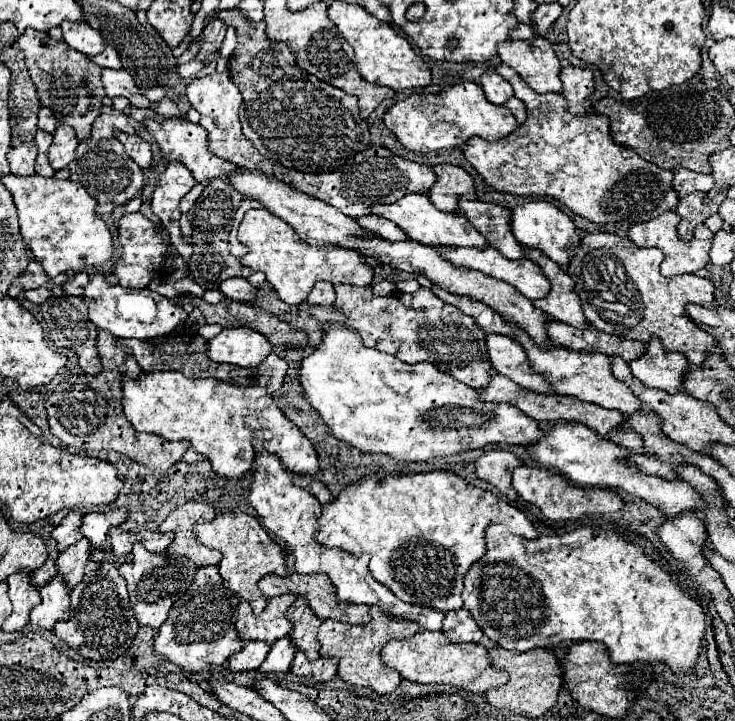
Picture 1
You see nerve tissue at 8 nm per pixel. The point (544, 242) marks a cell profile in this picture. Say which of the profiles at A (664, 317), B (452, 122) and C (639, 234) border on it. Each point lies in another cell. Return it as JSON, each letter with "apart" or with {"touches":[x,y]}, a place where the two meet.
{"A":{"touches":[572,249]},"B":"apart","C":"apart"}

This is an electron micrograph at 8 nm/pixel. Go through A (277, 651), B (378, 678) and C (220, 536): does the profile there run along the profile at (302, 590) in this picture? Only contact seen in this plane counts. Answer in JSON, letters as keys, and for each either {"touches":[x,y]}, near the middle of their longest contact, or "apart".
{"A":"apart","B":{"touches":[351,623]},"C":{"touches":[266,575]}}

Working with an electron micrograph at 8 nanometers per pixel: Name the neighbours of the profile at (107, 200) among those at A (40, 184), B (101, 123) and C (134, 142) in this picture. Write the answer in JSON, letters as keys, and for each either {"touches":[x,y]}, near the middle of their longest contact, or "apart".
{"A":{"touches":[87,193]},"B":{"touches":[103,138]},"C":{"touches":[129,154]}}

